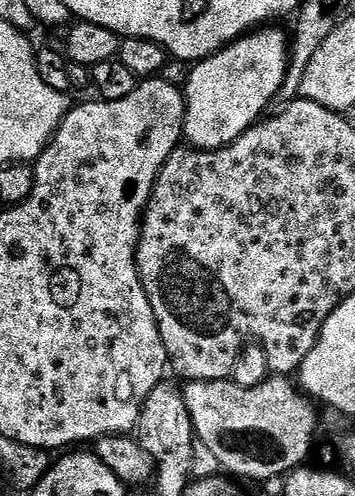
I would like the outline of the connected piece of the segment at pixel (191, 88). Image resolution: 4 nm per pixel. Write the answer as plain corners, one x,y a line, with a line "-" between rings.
260,27
232,41
212,57
206,57
205,60
191,65
191,74
185,86
187,114
183,124
183,136
194,148
210,151
231,145
268,112
267,104
278,98
279,88
283,86
287,74
289,37
286,32
283,34
275,28
279,27

